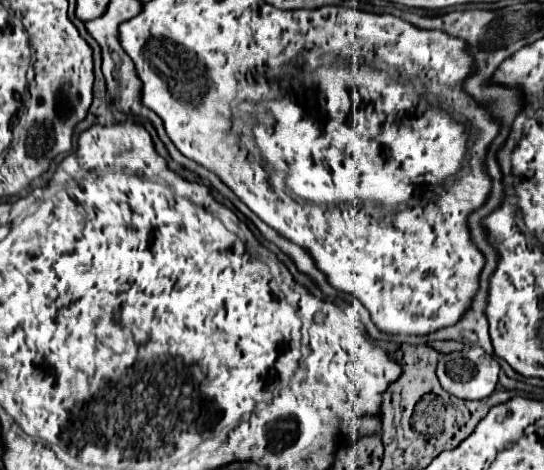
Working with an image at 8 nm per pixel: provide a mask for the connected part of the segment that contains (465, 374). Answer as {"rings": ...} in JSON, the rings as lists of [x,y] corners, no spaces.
{"rings":[[[480,347],[442,355],[436,367],[440,385],[458,399],[486,399],[498,385],[498,361]]]}

